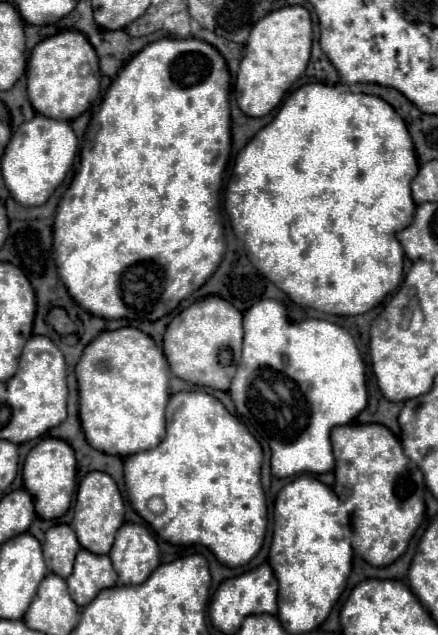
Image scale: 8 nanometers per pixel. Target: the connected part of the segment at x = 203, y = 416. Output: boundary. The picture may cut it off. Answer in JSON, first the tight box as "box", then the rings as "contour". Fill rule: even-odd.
{"box":[124,392,266,568],"contour":[[[178,392],[166,408],[166,438],[152,450],[138,452],[124,462],[126,492],[132,508],[166,542],[176,546],[202,544],[228,568],[248,564],[266,534],[266,498],[260,484],[262,446],[222,402],[206,392]]]}

